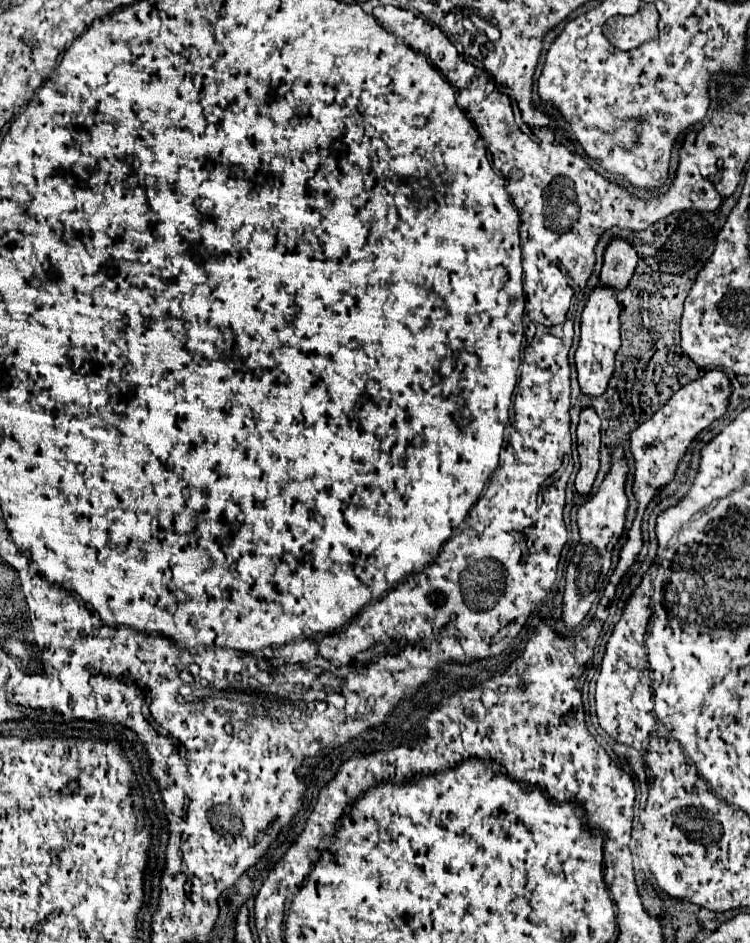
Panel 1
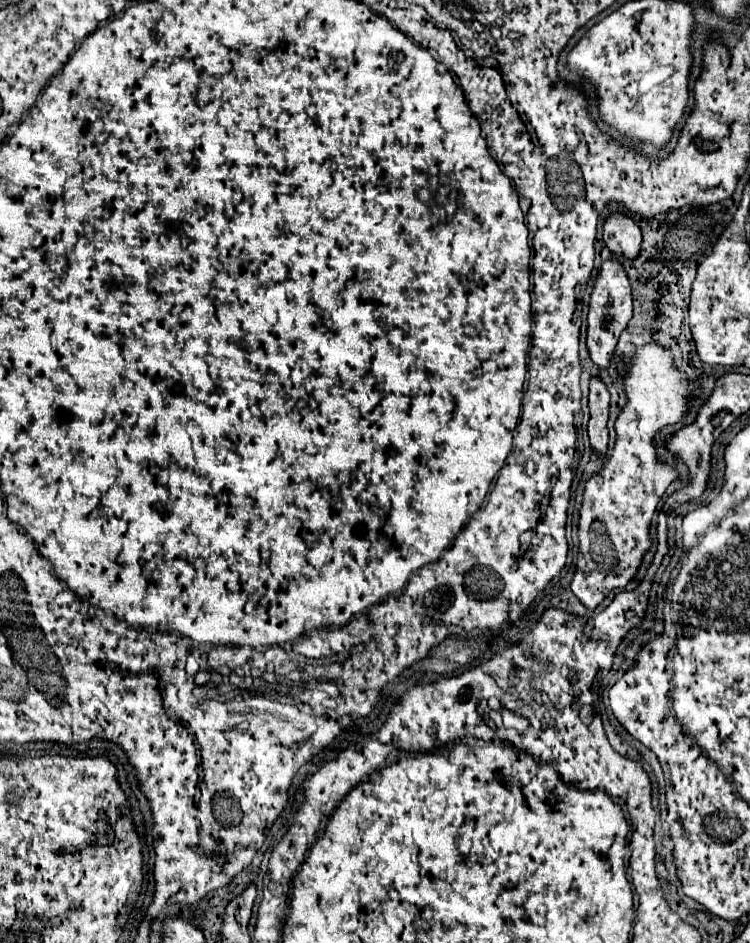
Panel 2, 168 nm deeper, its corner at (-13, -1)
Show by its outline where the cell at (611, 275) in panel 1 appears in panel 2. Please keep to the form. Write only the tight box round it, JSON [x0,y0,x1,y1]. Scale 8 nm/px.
[603,214,641,260]

